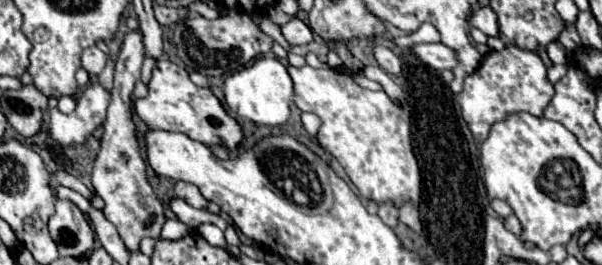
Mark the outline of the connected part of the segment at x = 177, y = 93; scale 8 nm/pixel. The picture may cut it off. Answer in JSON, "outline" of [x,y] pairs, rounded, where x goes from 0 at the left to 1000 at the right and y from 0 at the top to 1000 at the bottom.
{"outline":[[[261,223],[254,291],[248,306],[248,358],[241,374],[224,381],[224,419],[244,464],[248,487],[307,502],[317,509],[317,525],[334,532],[347,555],[370,540],[377,562],[390,562],[404,532],[400,479],[390,449],[377,434],[364,374],[347,336],[327,328],[304,253],[277,223]]]}

